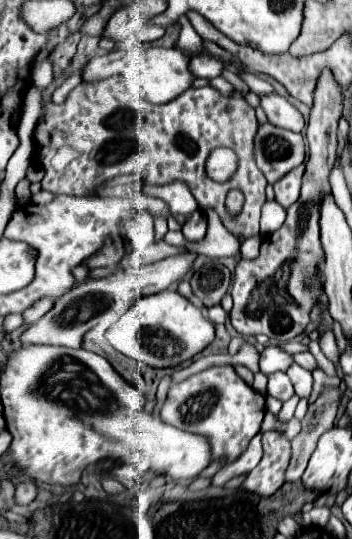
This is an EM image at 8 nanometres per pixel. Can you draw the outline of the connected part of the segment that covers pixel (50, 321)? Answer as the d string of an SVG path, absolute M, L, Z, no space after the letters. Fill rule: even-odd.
M185 250L179 256L169 256L153 264L145 264L139 268L125 268L117 270L99 280L85 280L79 286L71 288L67 294L55 300L55 306L33 326L29 326L21 334L23 344L51 344L51 346L67 346L79 348L87 330L91 330L97 322L101 312L125 312L139 296L149 296L163 292L171 286L177 286L181 278L191 270L195 258L199 254L193 250Z

